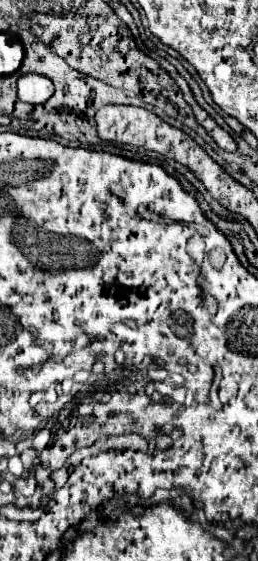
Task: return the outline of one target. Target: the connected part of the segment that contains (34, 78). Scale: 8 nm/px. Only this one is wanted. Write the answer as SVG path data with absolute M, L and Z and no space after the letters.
M23 74L17 80L17 94L27 104L45 104L53 96L53 82L43 74Z

